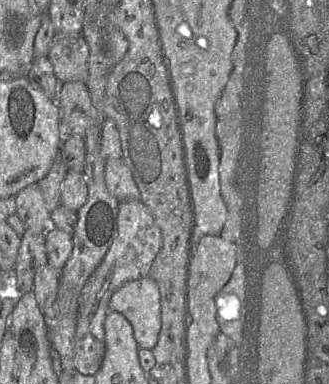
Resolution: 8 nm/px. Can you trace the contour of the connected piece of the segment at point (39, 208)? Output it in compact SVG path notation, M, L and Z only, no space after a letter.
M38 183L23 188L16 194L16 214L23 222L25 229L45 232L51 226L50 212Z

